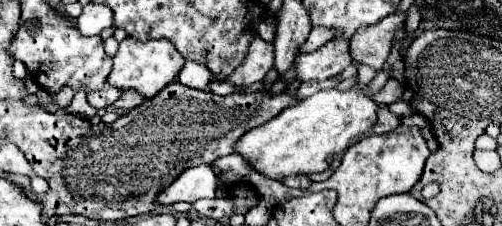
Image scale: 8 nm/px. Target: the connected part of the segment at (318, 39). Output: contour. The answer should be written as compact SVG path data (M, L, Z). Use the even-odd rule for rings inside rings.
M314 26L310 32L310 38L306 44L302 44L302 52L312 52L314 48L320 48L324 42L336 38L340 32L338 30L330 30L330 28L322 28L322 26Z

